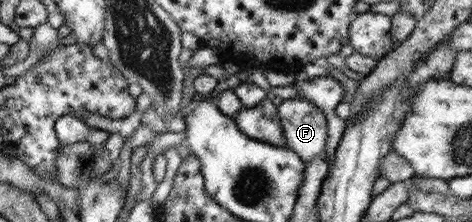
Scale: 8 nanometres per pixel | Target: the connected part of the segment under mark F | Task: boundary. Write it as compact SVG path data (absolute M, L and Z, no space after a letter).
M292 98L285 99L276 106L276 112L286 149L292 150L303 162L326 153L328 122L319 107L301 98Z

